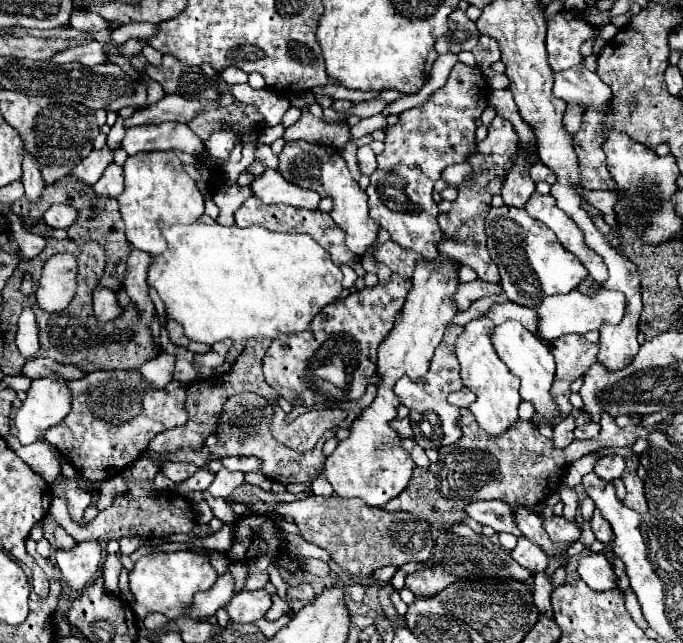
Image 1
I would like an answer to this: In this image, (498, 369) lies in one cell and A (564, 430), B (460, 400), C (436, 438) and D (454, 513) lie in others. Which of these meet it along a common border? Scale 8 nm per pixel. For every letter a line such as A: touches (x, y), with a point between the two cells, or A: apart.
A: apart
B: touches (473, 393)
C: touches (457, 357)
D: touches (486, 431)

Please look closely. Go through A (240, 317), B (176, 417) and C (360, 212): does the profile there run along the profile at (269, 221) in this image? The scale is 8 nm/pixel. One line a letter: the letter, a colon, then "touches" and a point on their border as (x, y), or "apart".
A: touches (292, 232)
B: apart
C: touches (345, 235)

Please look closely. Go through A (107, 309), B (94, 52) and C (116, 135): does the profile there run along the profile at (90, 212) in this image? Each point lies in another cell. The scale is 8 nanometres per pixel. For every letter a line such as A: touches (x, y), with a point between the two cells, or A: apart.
A: touches (106, 288)
B: apart
C: apart

